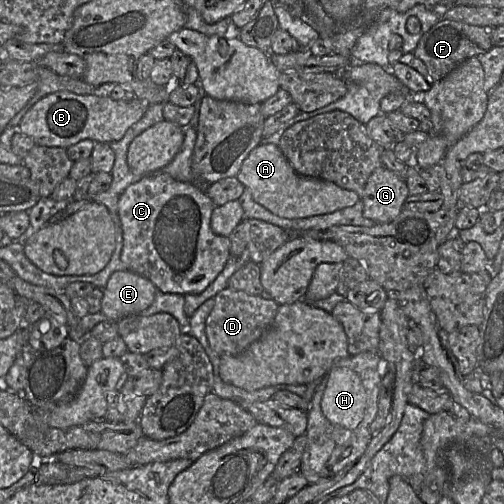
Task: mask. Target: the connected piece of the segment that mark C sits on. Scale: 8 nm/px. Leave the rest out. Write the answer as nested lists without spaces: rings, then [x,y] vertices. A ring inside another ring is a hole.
[[[161,170],[144,176],[138,182],[127,187],[119,198],[118,216],[123,233],[121,261],[125,264],[127,270],[149,279],[163,293],[200,294],[221,273],[231,256],[229,237],[217,235],[211,229],[211,216],[215,207],[211,198],[192,183],[175,180]]]

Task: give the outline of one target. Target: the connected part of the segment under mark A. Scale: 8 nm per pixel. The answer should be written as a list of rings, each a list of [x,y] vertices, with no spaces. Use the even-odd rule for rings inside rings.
[[[273,143],[256,146],[243,161],[236,176],[250,190],[253,199],[273,214],[293,219],[332,213],[353,206],[360,196],[352,190],[318,178],[299,174],[286,159],[278,145]]]

